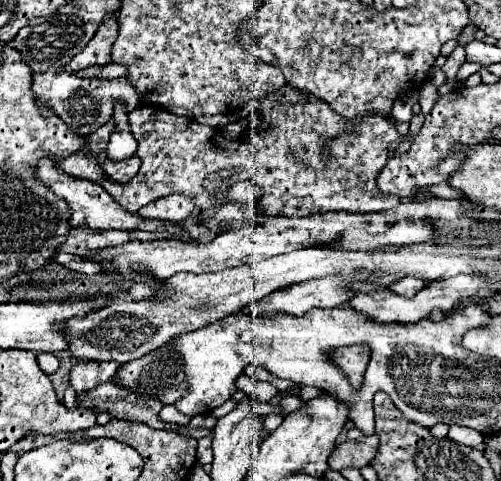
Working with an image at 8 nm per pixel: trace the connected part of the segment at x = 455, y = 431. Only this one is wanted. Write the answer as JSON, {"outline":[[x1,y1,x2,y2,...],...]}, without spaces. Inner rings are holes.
{"outline":[[450,426,448,430,448,438,458,442,458,444,464,444,464,446,472,446,472,448,478,448,484,444,484,436,478,434,476,430,470,430,466,426]]}

